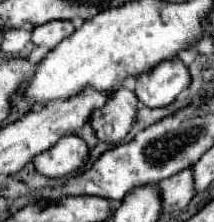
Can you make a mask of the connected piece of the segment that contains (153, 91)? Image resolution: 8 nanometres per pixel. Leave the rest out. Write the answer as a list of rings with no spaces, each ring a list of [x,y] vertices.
[[[179,57],[167,59],[137,77],[137,99],[147,107],[165,107],[191,85],[191,75]]]

